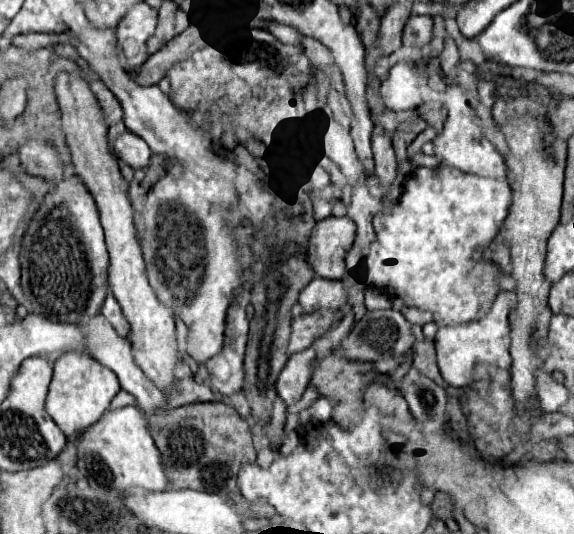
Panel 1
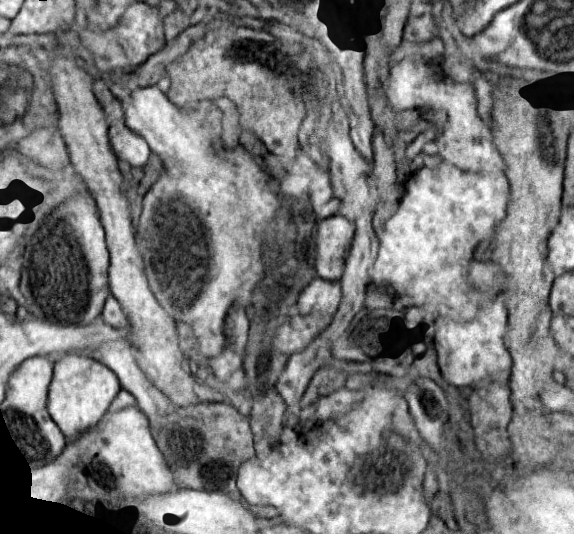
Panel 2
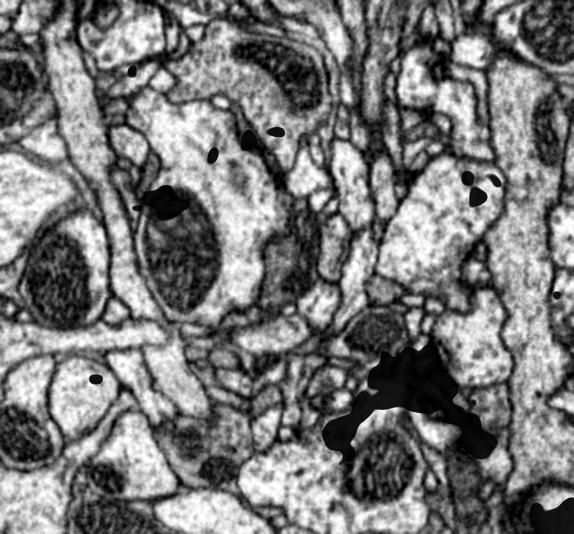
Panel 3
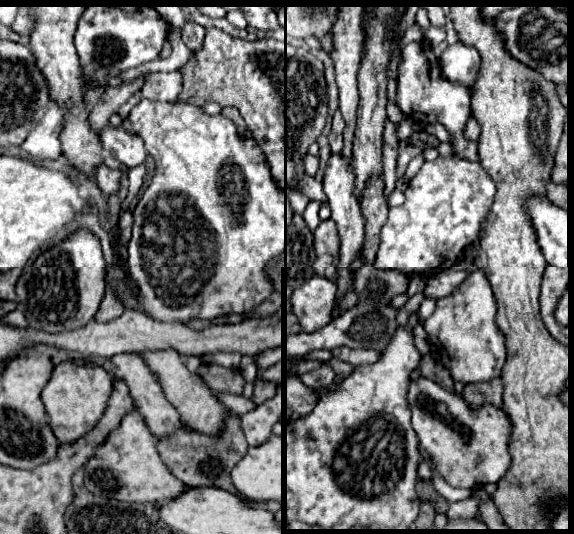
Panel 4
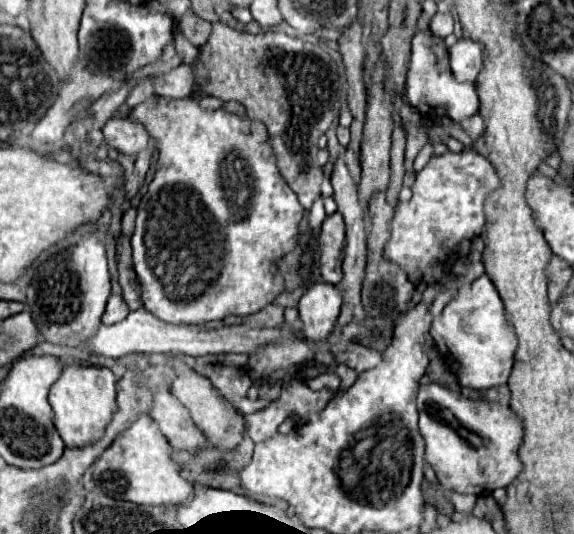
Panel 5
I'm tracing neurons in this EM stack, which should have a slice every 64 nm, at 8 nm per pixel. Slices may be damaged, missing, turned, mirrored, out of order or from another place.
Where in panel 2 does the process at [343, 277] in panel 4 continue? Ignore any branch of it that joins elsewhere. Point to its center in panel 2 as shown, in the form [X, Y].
[357, 176]

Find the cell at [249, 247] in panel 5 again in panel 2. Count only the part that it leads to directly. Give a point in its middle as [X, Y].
[202, 225]

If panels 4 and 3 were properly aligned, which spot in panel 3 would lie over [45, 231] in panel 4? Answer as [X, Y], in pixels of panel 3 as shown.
[49, 225]

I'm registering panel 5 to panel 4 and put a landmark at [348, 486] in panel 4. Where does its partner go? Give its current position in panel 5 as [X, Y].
[355, 492]

